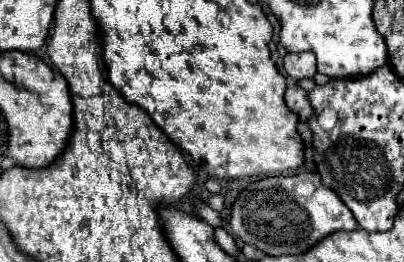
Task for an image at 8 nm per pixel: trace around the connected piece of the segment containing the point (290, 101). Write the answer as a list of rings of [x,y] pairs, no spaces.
[[[288,86],[284,98],[286,98],[286,106],[300,114],[300,122],[308,124],[308,118],[312,116],[312,106],[310,106],[310,100],[308,100],[308,92],[302,90],[300,86]]]

